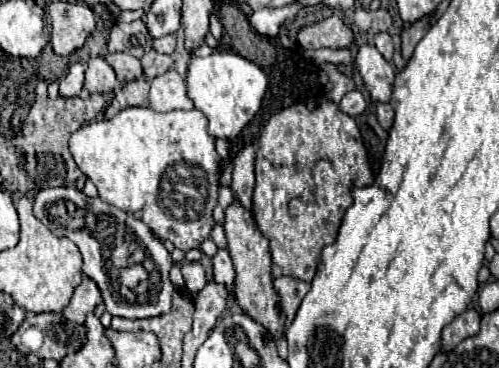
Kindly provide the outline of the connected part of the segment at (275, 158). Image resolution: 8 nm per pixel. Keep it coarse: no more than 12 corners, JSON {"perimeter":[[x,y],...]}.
{"perimeter":[[295,103],[259,135],[253,217],[273,277],[311,281],[353,187],[353,117]]}

